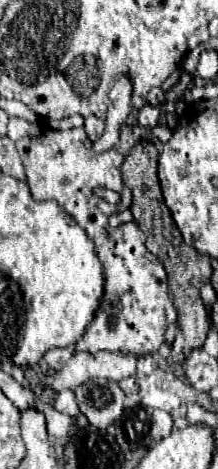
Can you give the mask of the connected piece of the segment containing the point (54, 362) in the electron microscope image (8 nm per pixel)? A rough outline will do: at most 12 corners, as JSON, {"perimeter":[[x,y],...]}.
{"perimeter":[[73,347],[51,349],[45,353],[45,361],[51,369],[61,369],[71,355]]}

